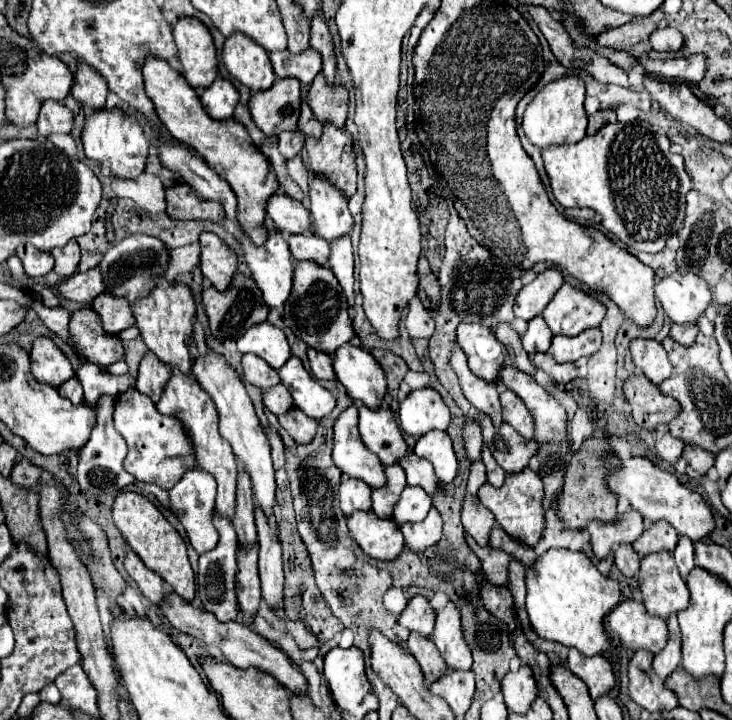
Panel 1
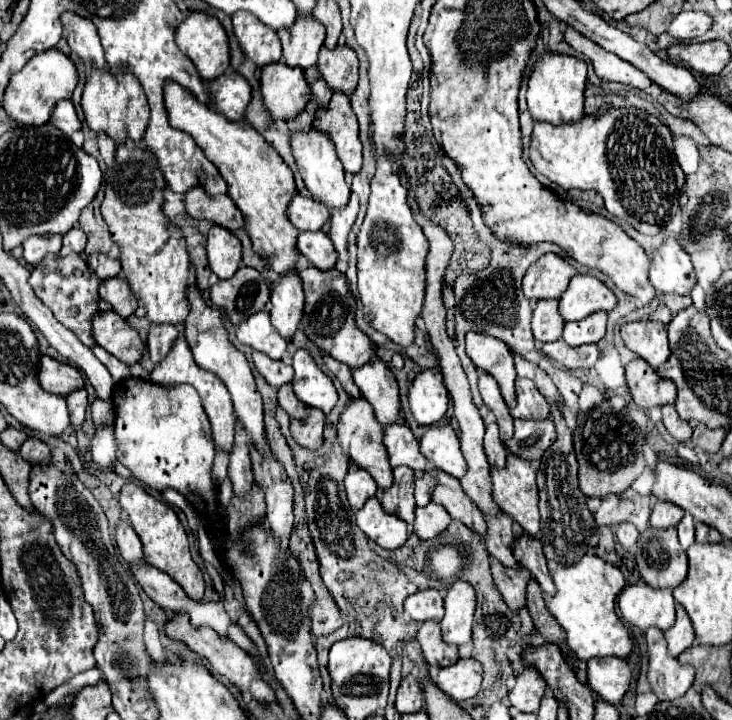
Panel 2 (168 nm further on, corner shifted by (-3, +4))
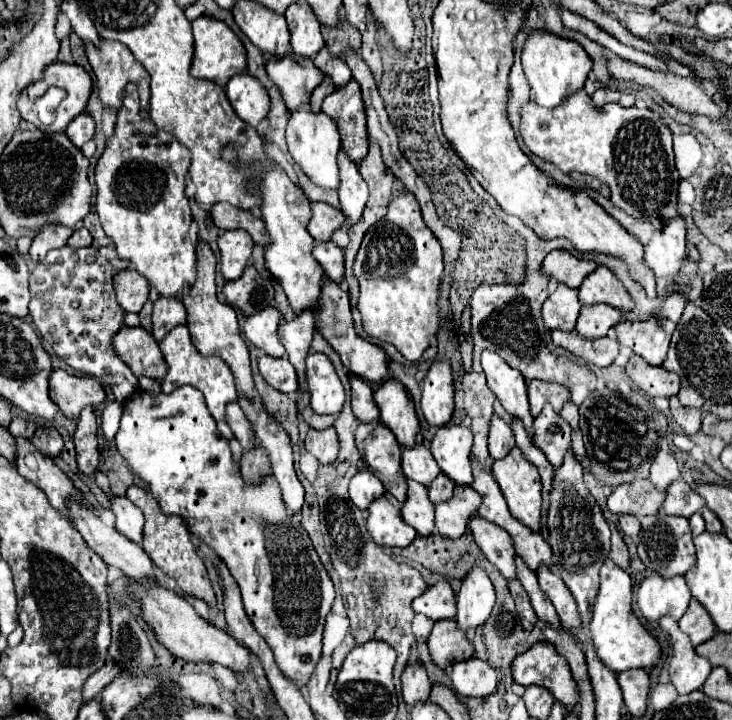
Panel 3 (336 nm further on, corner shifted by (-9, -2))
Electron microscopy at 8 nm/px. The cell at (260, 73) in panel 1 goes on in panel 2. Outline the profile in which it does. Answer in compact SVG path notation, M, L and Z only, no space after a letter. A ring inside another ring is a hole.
M234 12L232 24L234 24L234 34L244 54L254 64L262 68L282 58L282 46L280 46L278 34L270 26L258 22L252 16L252 12Z

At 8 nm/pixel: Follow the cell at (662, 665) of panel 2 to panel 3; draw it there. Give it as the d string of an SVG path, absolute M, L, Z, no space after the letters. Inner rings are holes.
M664 616L660 618L660 628L668 634L668 640L672 644L672 654L668 662L670 682L674 684L678 694L700 690L712 672L708 660L694 652L690 638L680 632L676 620Z

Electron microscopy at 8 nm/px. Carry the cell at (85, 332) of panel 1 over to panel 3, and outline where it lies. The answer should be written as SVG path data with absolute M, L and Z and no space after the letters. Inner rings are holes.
M142 326L120 328L112 338L112 348L136 376L148 376L154 380L162 380L166 376L168 368L158 342Z

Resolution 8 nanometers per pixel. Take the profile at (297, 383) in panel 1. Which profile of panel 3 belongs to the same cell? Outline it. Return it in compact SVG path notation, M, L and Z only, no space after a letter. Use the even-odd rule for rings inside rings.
M310 352L306 358L306 382L310 406L316 414L340 414L344 406L344 386L328 356Z

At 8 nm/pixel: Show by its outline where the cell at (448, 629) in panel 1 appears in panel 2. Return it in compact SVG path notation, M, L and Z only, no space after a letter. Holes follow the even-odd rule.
M456 580L444 598L446 614L442 618L442 638L448 644L468 644L472 642L472 620L476 608L474 586L466 580Z

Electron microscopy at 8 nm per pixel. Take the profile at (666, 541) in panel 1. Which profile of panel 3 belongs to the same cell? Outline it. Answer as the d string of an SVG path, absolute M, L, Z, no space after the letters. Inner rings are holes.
M676 480L668 486L666 500L662 504L668 516L684 516L684 518L690 518L702 506L704 506L704 500L684 480Z

